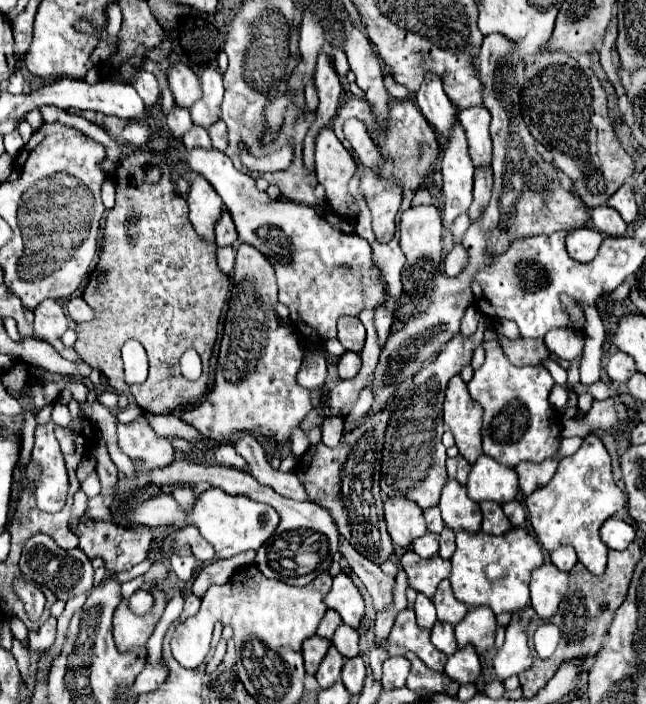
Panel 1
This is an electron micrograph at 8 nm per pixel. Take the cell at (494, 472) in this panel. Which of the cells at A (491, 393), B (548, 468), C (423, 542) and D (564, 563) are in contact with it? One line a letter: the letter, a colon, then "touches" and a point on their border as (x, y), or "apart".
A: touches (498, 461)
B: touches (517, 478)
C: apart
D: apart

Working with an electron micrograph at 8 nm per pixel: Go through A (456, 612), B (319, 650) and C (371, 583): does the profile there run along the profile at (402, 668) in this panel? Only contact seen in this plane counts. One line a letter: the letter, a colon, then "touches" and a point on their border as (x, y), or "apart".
A: apart
B: apart
C: apart

